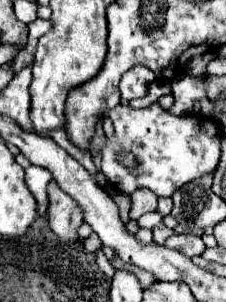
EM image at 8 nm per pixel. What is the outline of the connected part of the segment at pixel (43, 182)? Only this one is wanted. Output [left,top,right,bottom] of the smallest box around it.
[25,164,51,216]

